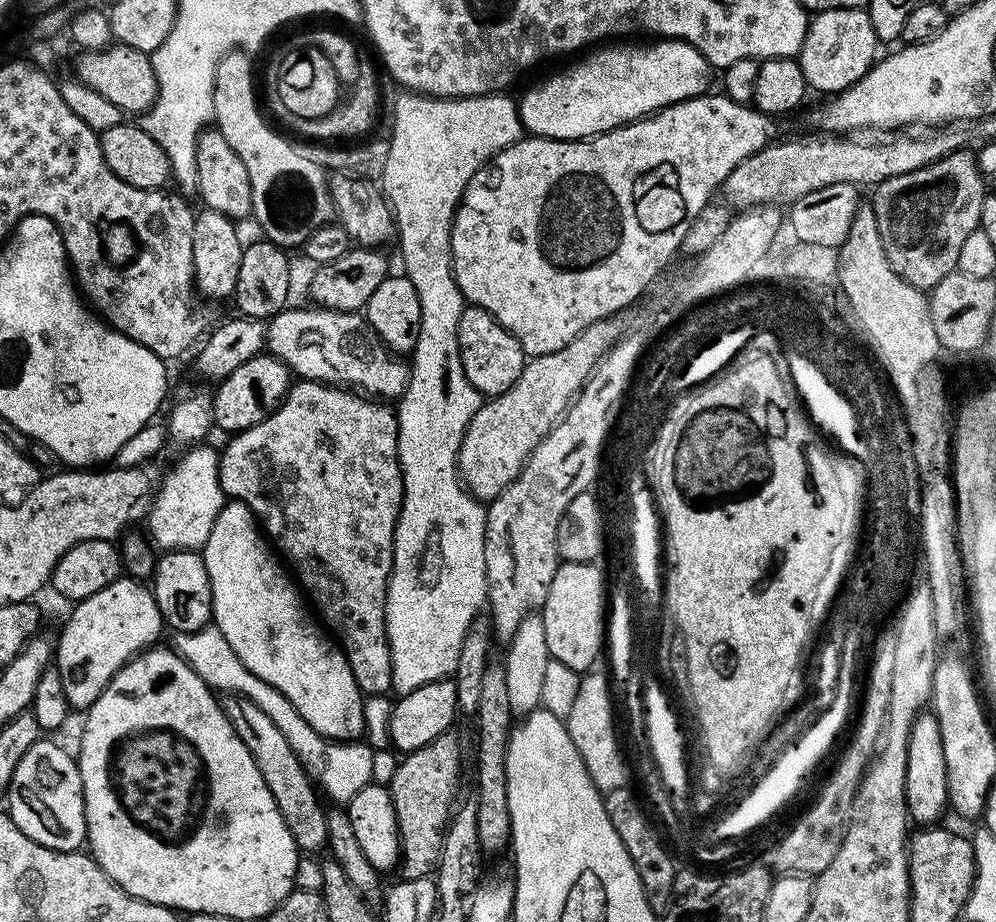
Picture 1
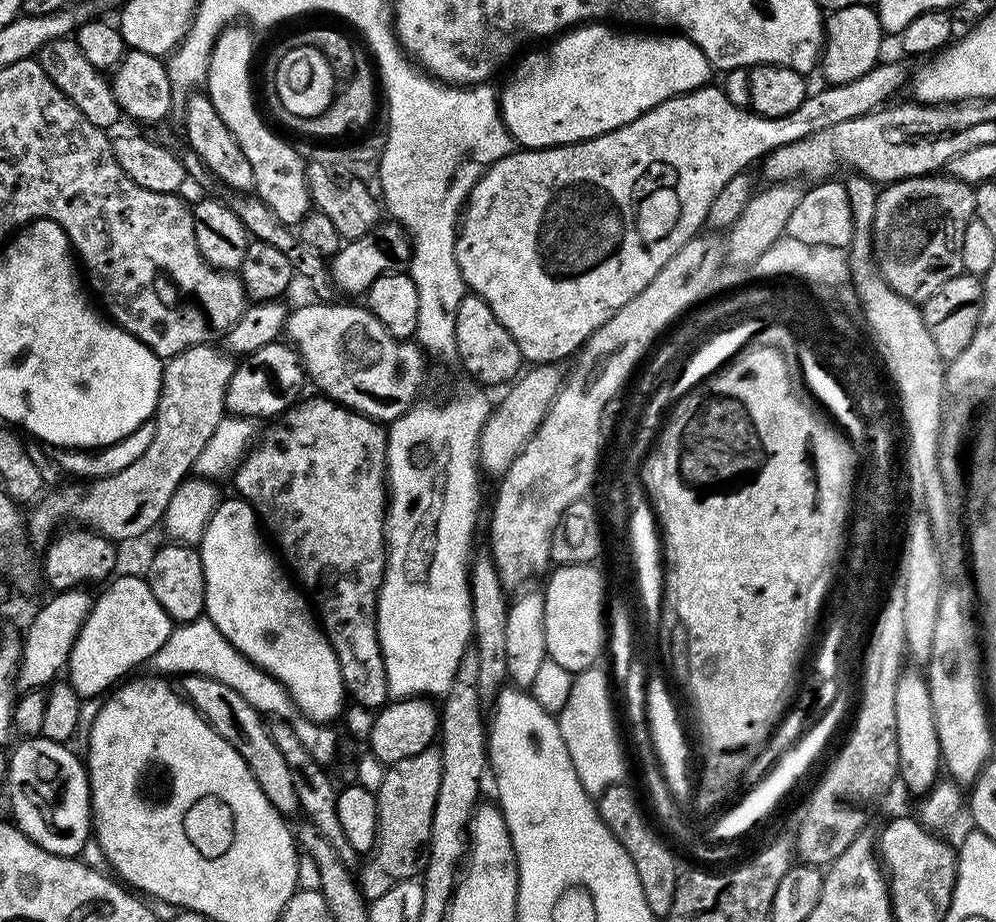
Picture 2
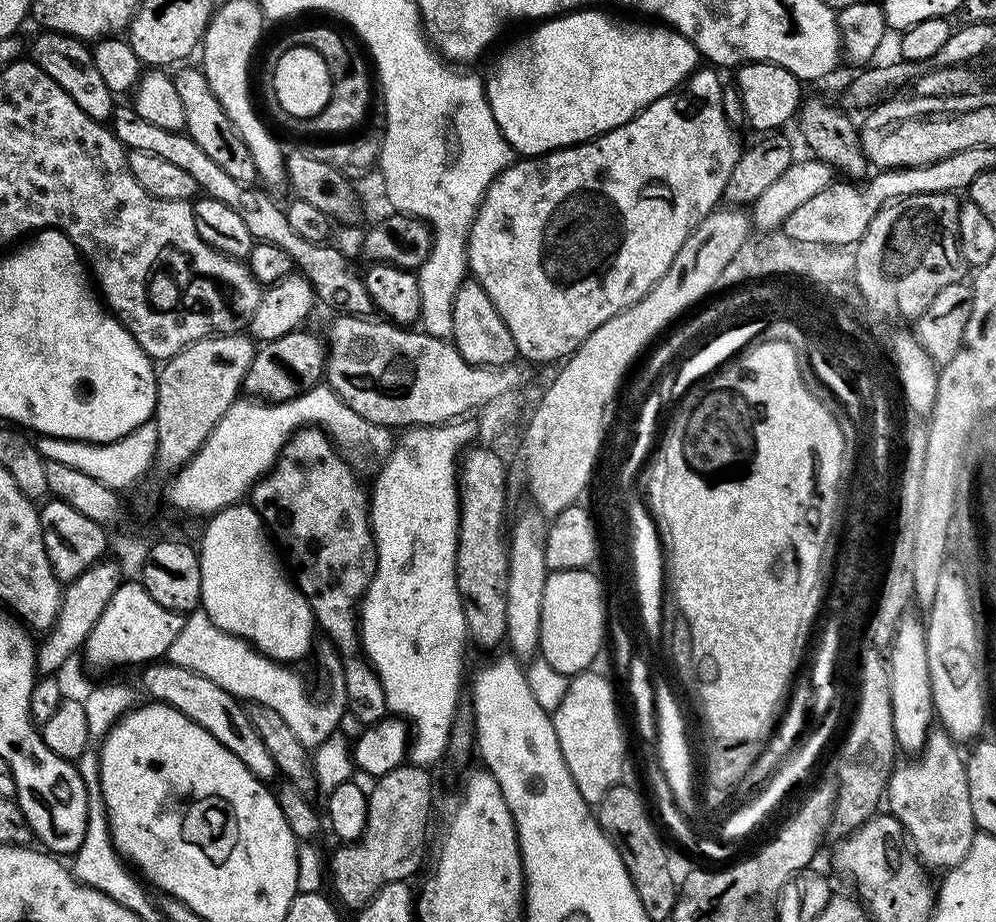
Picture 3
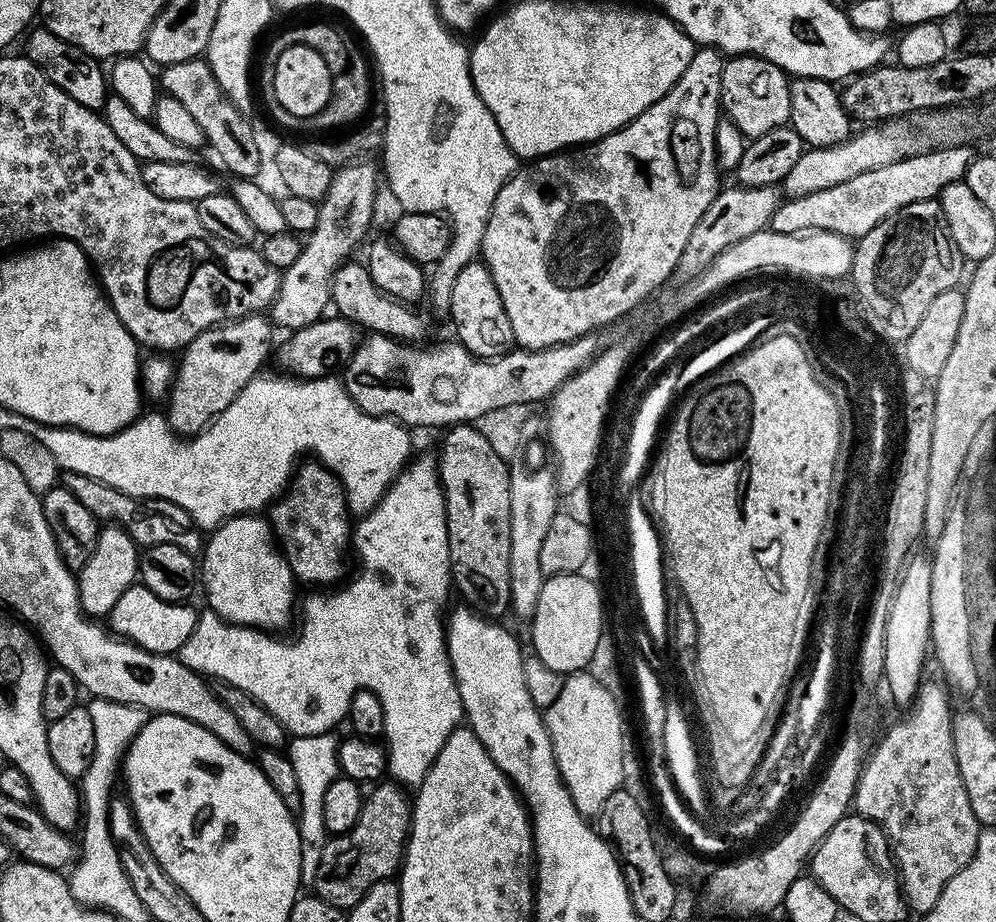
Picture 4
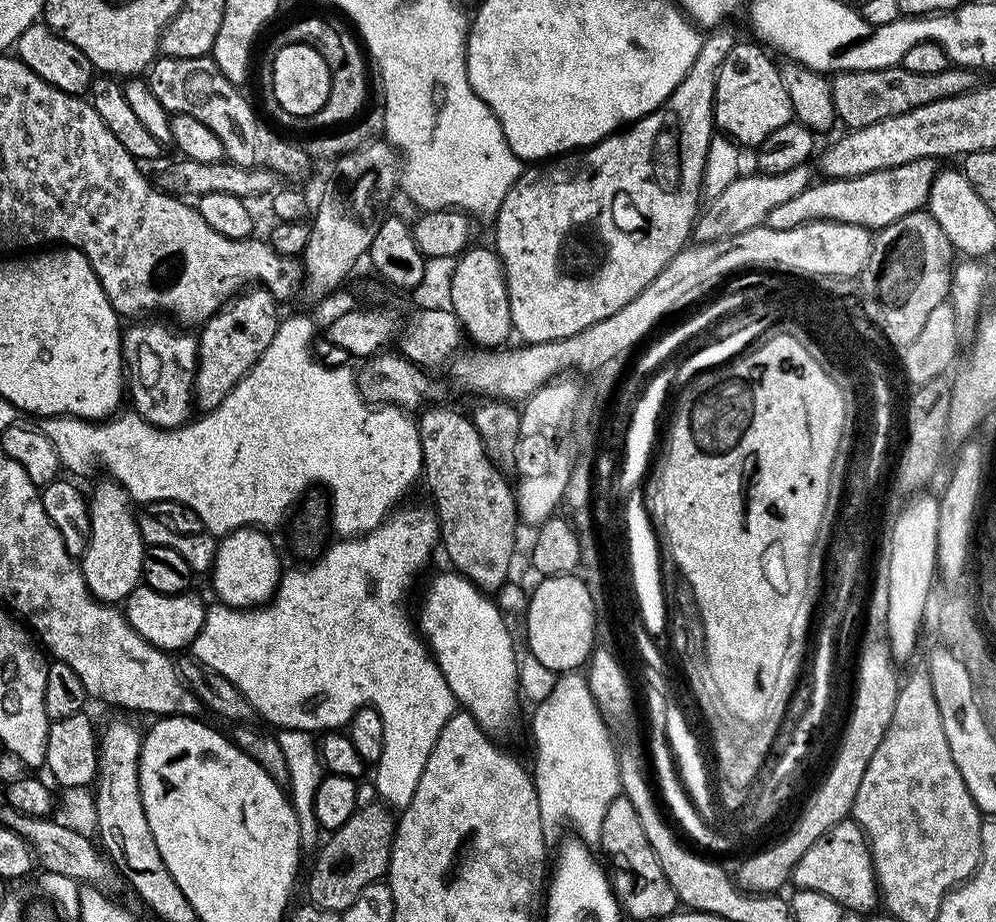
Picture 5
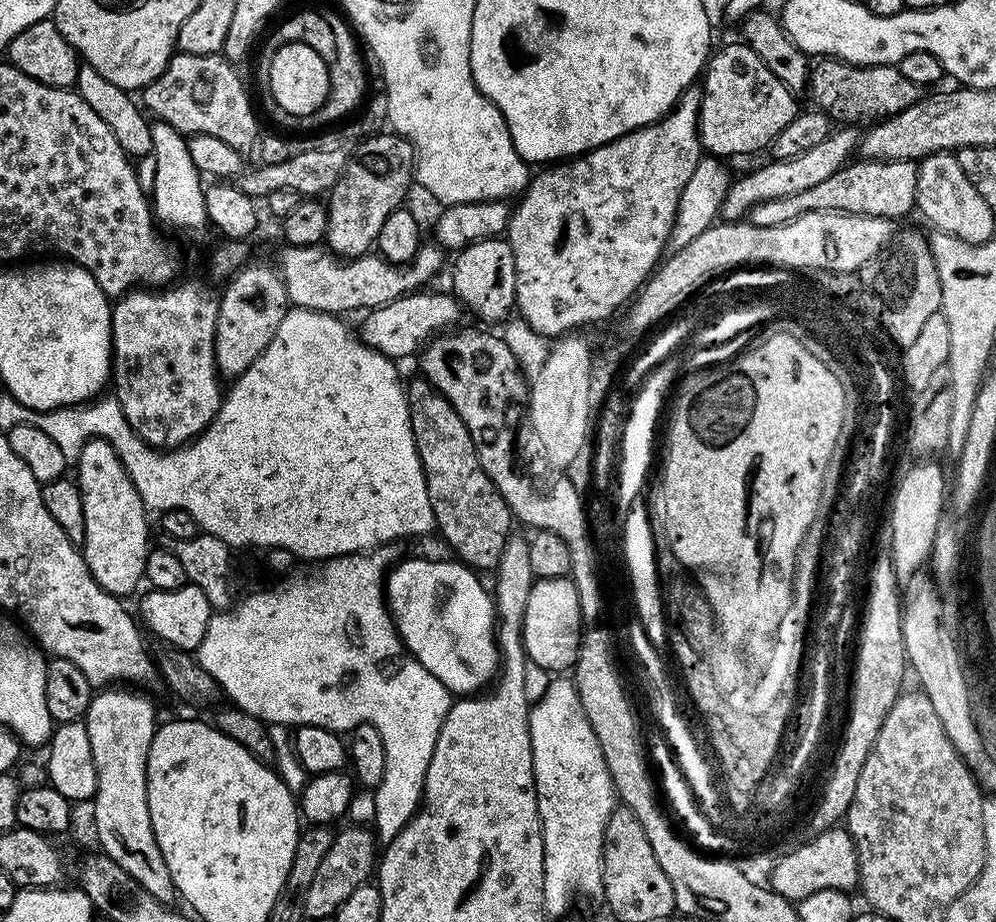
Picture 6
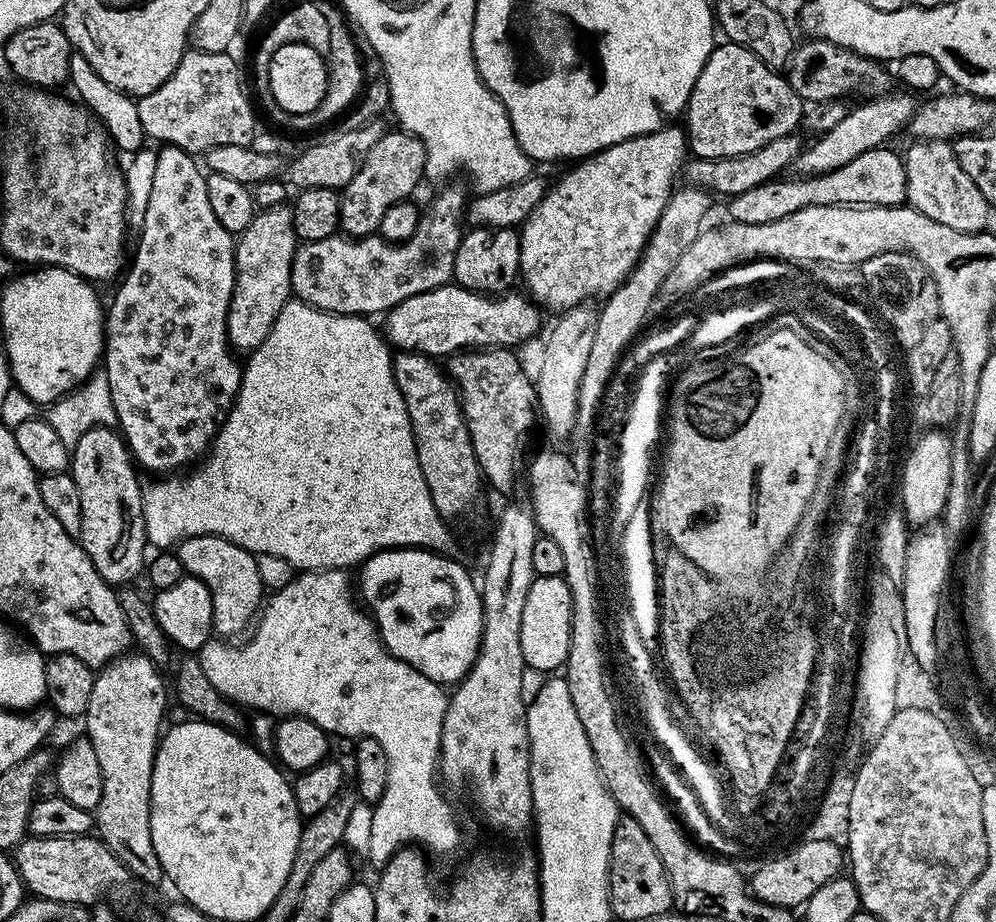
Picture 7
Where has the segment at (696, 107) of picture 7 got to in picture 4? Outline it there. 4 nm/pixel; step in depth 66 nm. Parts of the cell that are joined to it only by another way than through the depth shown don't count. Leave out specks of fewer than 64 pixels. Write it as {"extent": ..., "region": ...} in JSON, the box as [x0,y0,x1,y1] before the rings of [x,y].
{"extent":[720,56,790,138],"region":[[[733,56],[725,59],[720,83],[720,103],[727,119],[732,120],[746,138],[755,138],[775,128],[785,127],[790,121],[789,77],[778,66],[760,56]]]}

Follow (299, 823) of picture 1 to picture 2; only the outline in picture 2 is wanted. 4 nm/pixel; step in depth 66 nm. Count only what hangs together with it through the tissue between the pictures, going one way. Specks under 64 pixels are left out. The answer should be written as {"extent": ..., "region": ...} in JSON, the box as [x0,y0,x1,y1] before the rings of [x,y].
{"extent":[182,675,301,818],"region":[[[185,675],[183,680],[182,692],[188,703],[193,704],[212,723],[214,728],[230,742],[230,746],[234,746],[234,750],[238,750],[250,774],[254,774],[266,798],[279,810],[281,816],[292,818],[295,812],[299,813],[301,806],[298,791],[295,789],[292,767],[286,762],[282,751],[275,745],[274,738],[269,732],[269,725],[262,713],[253,704],[246,702],[246,698],[238,694],[238,690],[230,690],[230,686],[222,686],[222,682],[214,678]]]}

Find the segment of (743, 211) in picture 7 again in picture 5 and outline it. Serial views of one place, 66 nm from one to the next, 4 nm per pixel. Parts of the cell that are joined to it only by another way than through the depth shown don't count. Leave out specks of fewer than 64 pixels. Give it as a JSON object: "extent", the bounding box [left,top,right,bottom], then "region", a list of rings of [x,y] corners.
{"extent":[766,160,937,230],"region":[[[915,160],[897,168],[878,170],[854,178],[824,178],[821,184],[812,182],[800,194],[770,210],[766,224],[774,230],[794,230],[794,226],[815,220],[833,220],[879,230],[906,214],[921,211],[927,205],[930,186],[937,171],[936,160]]]}

